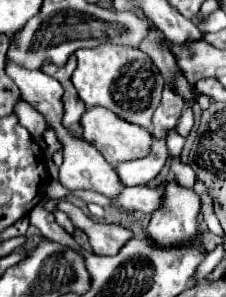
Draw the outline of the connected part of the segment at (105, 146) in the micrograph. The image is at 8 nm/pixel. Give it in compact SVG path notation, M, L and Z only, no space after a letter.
M91 107L91 109L87 109L83 113L83 117L81 117L81 127L83 127L83 139L87 143L91 143L93 147L97 147L99 153L111 165L121 163L121 161L131 161L131 159L145 157L149 153L149 145L153 141L151 133L147 129L137 127L133 123L125 123L115 113L111 113L109 109L103 109L103 107Z

